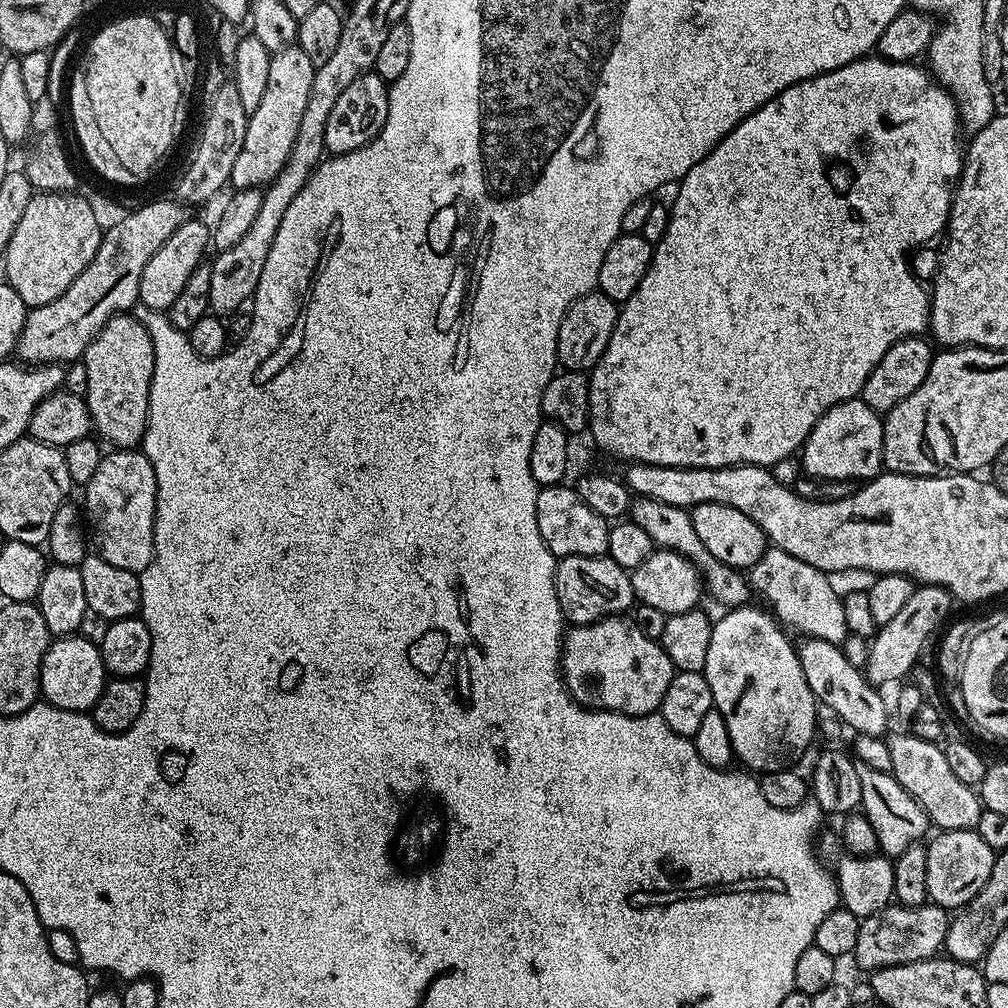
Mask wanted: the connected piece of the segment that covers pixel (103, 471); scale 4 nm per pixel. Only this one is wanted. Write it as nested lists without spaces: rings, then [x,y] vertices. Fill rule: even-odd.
[[[116,448],[109,451],[98,462],[98,470],[90,482],[83,485],[84,504],[82,512],[86,517],[90,536],[96,539],[95,551],[110,566],[118,566],[118,570],[130,570],[134,573],[142,573],[146,566],[150,566],[154,554],[154,522],[156,521],[156,479],[154,478],[154,466],[145,458],[143,451],[136,448]]]

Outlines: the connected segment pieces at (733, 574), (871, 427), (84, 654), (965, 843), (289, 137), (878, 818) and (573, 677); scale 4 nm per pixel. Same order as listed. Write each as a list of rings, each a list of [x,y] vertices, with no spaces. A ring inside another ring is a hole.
[[[641,496],[633,499],[630,518],[638,526],[642,526],[646,534],[650,534],[653,545],[657,549],[677,552],[685,556],[700,572],[707,595],[709,592],[718,603],[725,604],[723,606],[725,609],[743,608],[749,603],[749,577],[743,571],[718,562],[718,558],[714,558],[714,554],[710,554],[710,550],[702,546],[702,541],[698,539],[698,533],[694,530],[694,522],[689,509],[666,506],[666,502],[658,502],[654,498]]]
[[[857,398],[836,404],[810,430],[798,460],[807,475],[814,480],[851,480],[867,482],[881,471],[884,455],[882,438],[884,422],[881,413],[870,410]]]
[[[84,634],[77,638],[62,636],[49,643],[40,667],[40,696],[47,703],[71,712],[91,713],[93,704],[98,702],[102,679],[100,649],[95,639],[88,641]]]
[[[974,830],[941,831],[933,835],[926,847],[926,890],[928,899],[945,910],[959,910],[972,901],[986,885],[994,870],[997,853]]]
[[[291,46],[278,50],[270,55],[270,71],[266,82],[266,91],[262,94],[262,102],[258,110],[250,113],[246,126],[246,142],[242,142],[242,151],[234,162],[234,170],[230,181],[233,189],[263,189],[286,166],[286,158],[290,158],[290,149],[294,146],[294,137],[298,135],[298,125],[302,122],[302,114],[306,111],[306,101],[310,99],[310,82],[314,82],[317,65],[310,62],[306,50]]]
[[[857,763],[856,769],[858,778],[862,781],[860,808],[877,835],[879,851],[889,858],[895,858],[902,854],[902,850],[910,850],[910,846],[921,843],[929,835],[928,828],[930,829],[926,810],[922,810],[922,806],[918,806],[918,802],[914,802],[914,798],[906,794],[906,790],[892,777],[891,772],[870,770],[870,766],[862,763]]]
[[[624,614],[607,616],[593,624],[569,627],[560,650],[560,670],[569,694],[584,707],[599,708],[602,712],[621,712],[627,716],[653,715],[659,709],[674,675],[670,658],[660,642],[646,638],[646,634],[642,634],[635,622]]]

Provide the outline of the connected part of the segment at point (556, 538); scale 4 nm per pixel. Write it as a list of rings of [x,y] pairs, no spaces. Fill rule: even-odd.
[[[567,483],[545,484],[538,491],[538,506],[534,506],[534,514],[538,518],[538,534],[542,534],[542,542],[552,551],[552,555],[581,556],[594,558],[608,555],[609,521],[604,520],[582,498],[578,498],[575,487]]]

